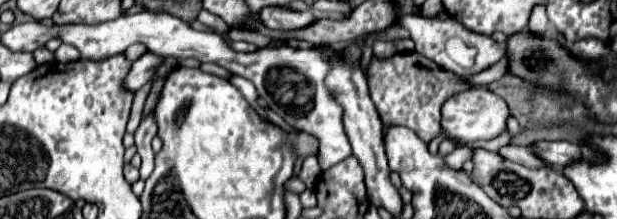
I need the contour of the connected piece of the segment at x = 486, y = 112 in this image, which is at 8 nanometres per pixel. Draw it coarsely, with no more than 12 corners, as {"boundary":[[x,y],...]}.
{"boundary":[[471,87],[441,107],[441,135],[429,143],[493,139],[507,127],[507,103]]}

